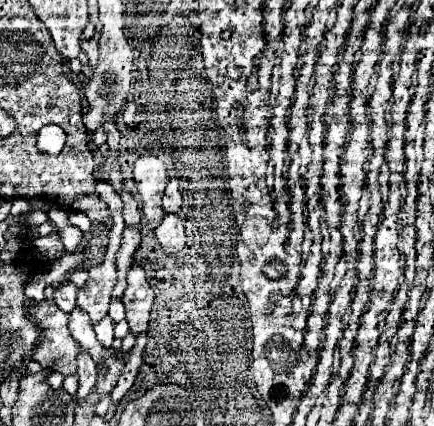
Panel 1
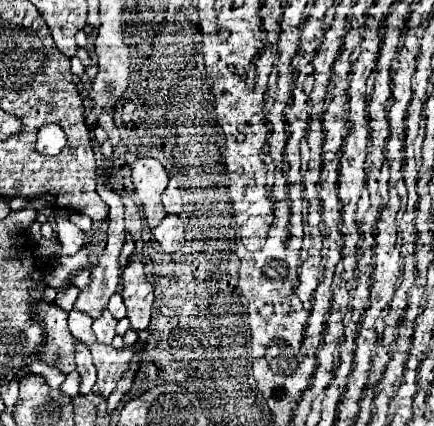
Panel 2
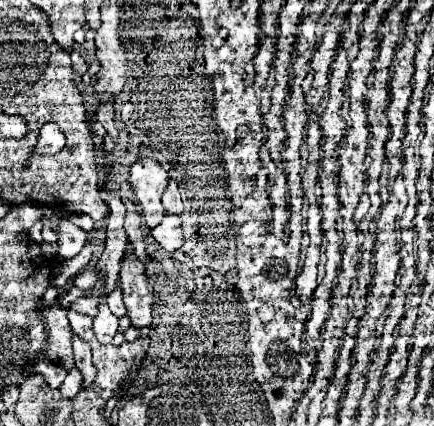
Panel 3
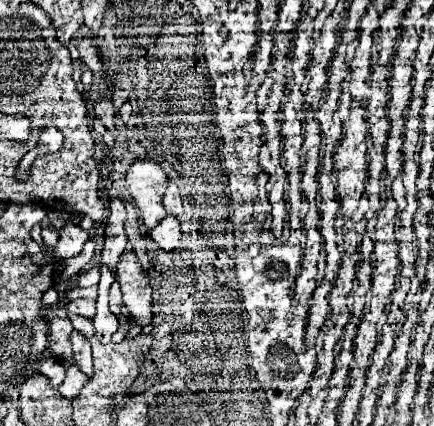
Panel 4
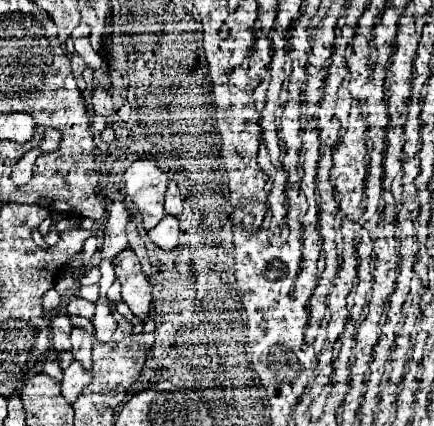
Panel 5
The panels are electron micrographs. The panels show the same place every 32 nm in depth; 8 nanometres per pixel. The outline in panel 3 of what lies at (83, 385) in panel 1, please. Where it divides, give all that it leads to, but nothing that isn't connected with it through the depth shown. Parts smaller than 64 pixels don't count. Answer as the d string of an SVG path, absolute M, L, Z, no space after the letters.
M78 336L72 338L74 342L74 358L76 358L76 368L84 374L84 386L90 386L94 380L94 364L92 364L92 356L90 356L90 344Z

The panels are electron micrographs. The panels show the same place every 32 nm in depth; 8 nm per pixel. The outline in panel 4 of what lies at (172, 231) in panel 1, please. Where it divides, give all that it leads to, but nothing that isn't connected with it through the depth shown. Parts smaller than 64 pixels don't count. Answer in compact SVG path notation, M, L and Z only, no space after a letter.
M166 216L156 228L150 230L150 238L162 250L176 250L180 246L180 224L176 216Z

